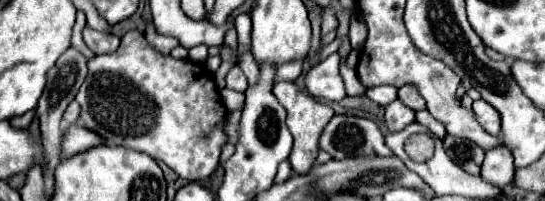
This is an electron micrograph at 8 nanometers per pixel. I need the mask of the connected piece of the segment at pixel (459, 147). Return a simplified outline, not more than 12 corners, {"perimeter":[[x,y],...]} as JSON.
{"perimeter":[[446,136],[444,150],[462,170],[480,174],[484,150]]}

